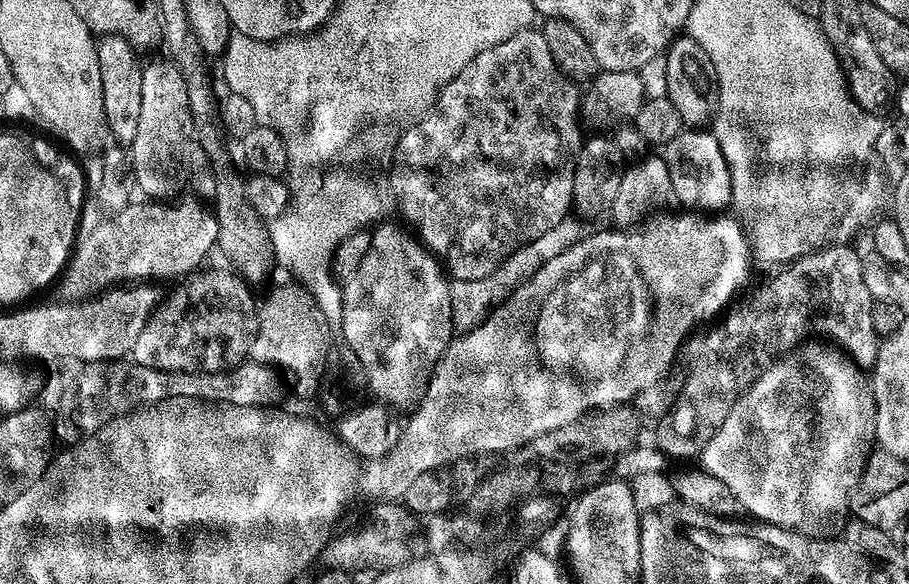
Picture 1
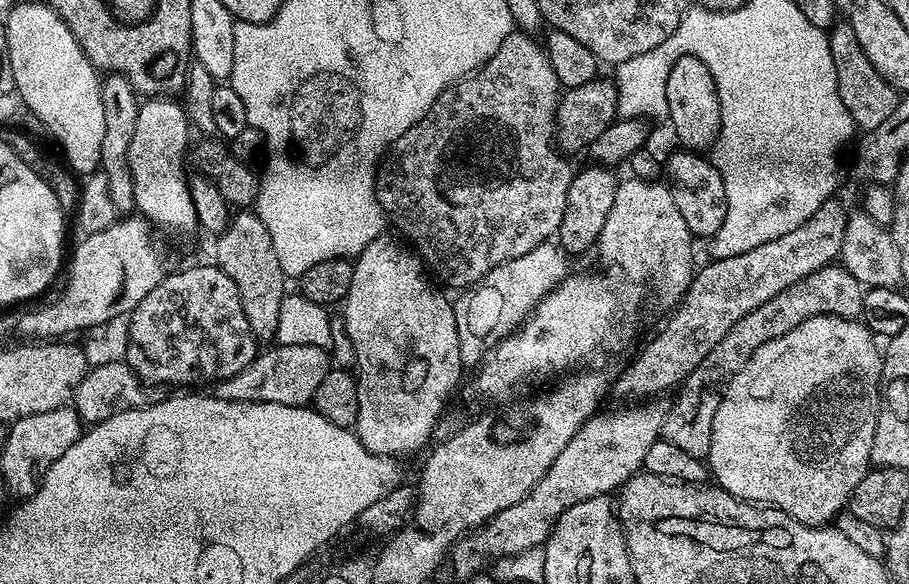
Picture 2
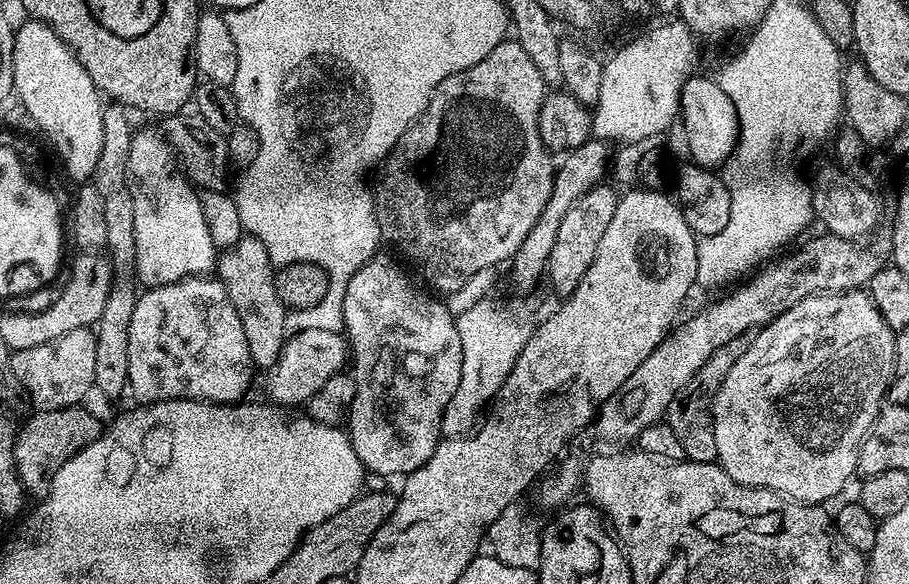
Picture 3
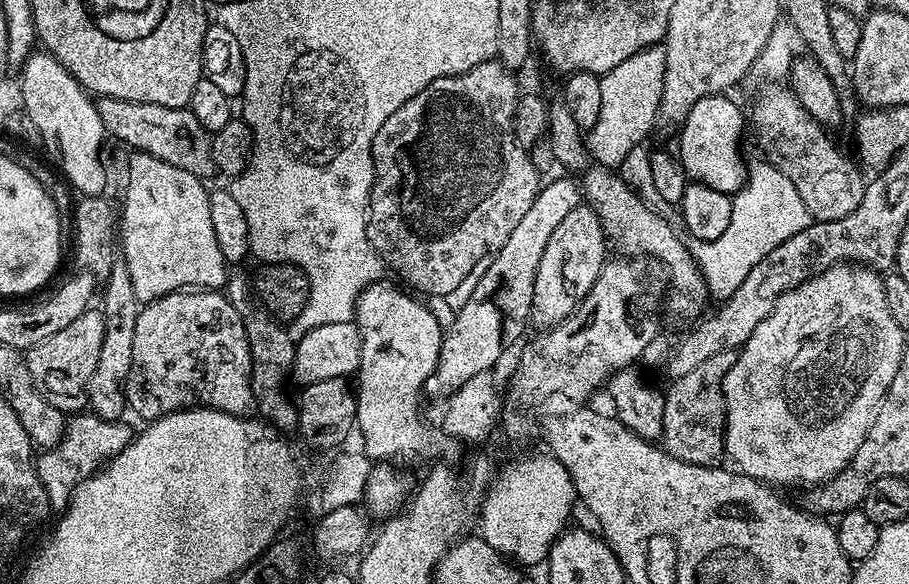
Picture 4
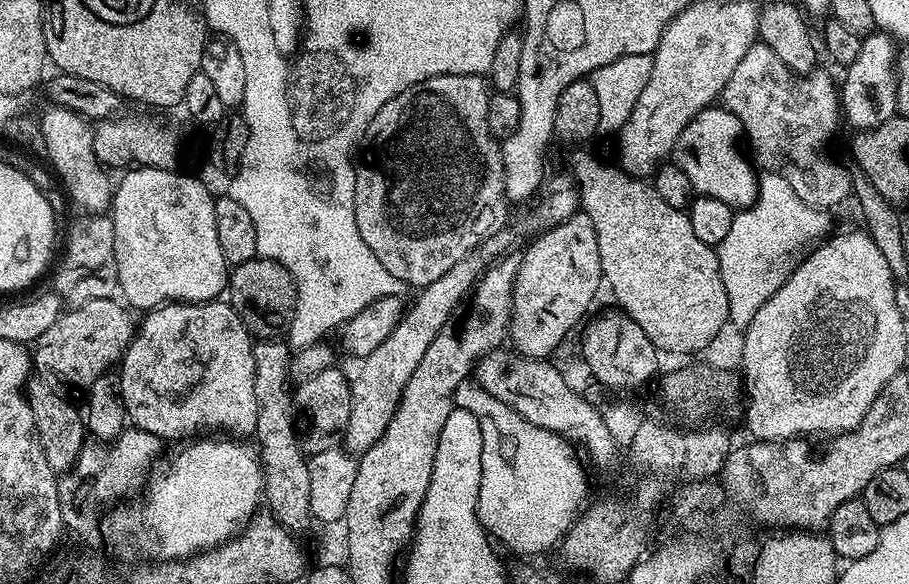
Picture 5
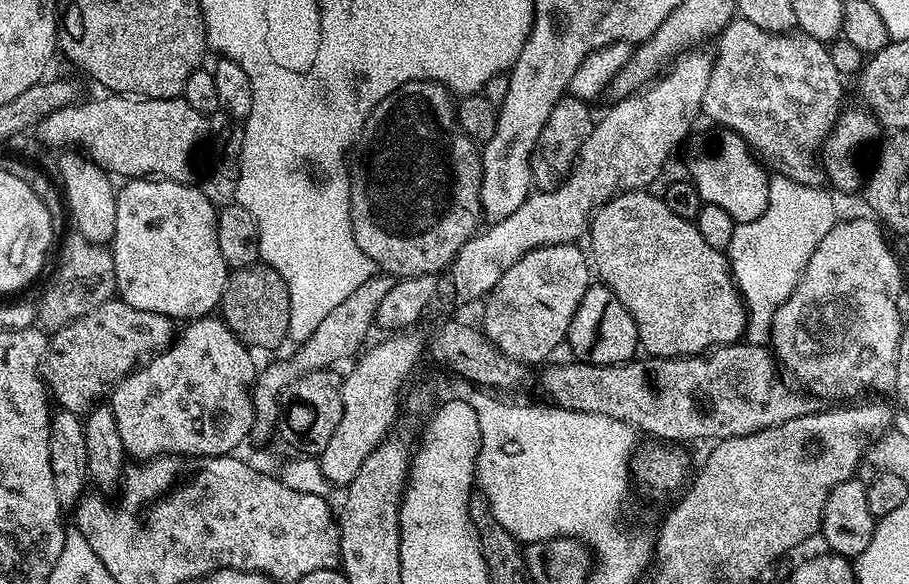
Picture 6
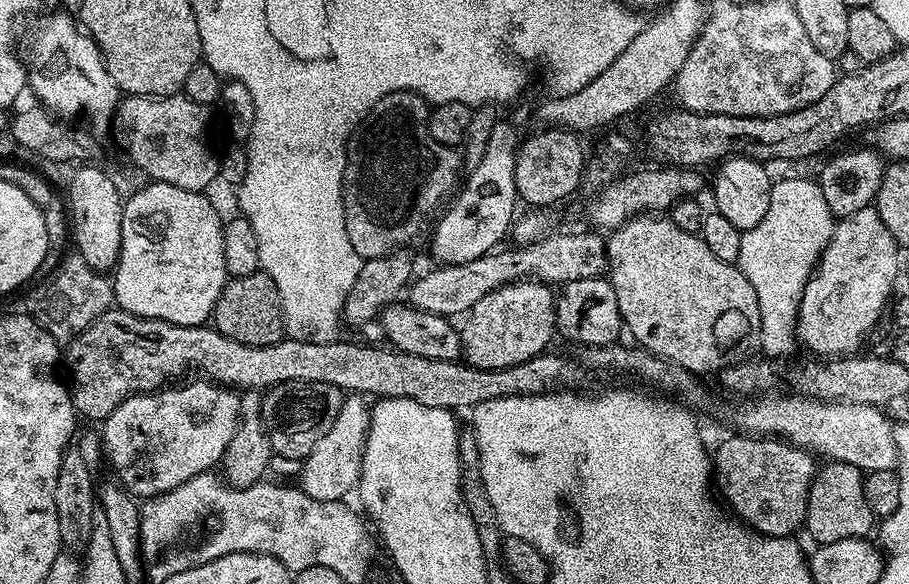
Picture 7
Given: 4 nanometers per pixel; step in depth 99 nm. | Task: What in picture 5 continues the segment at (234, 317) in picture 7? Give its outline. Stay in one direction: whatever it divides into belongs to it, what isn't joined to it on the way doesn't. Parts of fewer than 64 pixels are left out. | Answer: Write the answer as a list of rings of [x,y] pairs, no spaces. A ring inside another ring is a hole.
[[[257,258],[235,265],[228,273],[226,296],[238,318],[242,318],[242,322],[256,338],[283,337],[296,313],[294,278],[286,266],[273,260]]]

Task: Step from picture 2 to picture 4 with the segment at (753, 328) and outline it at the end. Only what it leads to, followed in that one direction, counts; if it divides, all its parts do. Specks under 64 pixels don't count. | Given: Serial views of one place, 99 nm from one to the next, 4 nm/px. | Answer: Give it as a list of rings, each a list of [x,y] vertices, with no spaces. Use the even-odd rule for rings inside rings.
[[[723,352],[722,354],[713,354],[711,358],[706,358],[706,362],[702,362],[699,366],[694,366],[694,370],[690,370],[690,374],[682,374],[675,377],[671,381],[672,385],[666,388],[664,392],[664,434],[662,447],[665,452],[669,452],[674,458],[678,458],[682,462],[690,462],[691,464],[710,464],[719,465],[725,459],[724,451],[724,375],[730,370],[730,366],[734,366],[736,361],[736,352]]]

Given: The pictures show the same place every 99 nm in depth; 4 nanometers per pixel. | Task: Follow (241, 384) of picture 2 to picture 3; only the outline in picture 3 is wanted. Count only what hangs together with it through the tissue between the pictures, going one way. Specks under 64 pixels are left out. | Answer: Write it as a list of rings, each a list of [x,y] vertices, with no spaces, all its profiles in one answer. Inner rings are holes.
[[[334,330],[293,332],[285,339],[282,354],[278,354],[278,362],[274,362],[274,366],[267,369],[267,399],[281,406],[307,405],[314,390],[319,390],[325,384],[326,378],[345,371],[349,360],[349,343],[341,333]]]

